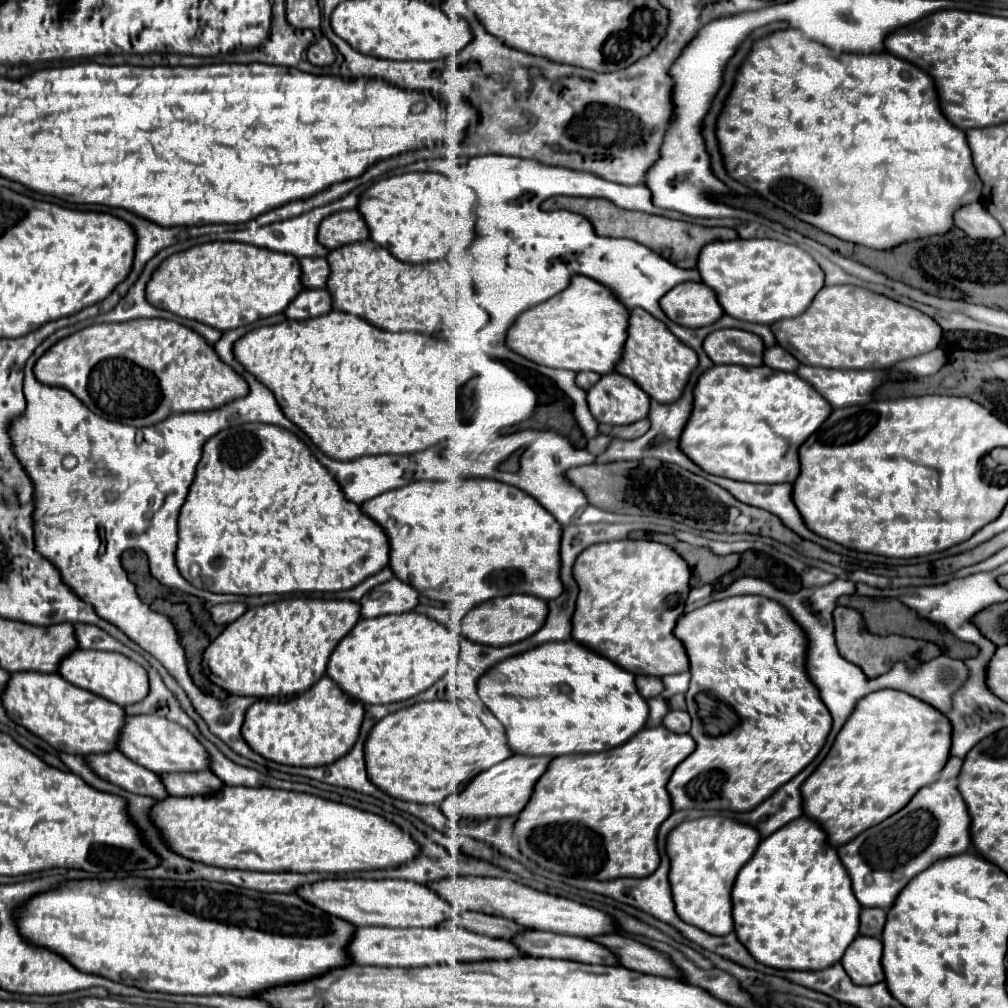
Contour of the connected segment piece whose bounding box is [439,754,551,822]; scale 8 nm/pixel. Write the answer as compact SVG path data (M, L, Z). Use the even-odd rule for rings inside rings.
M513 754L511 758L491 766L491 770L485 770L483 774L479 774L479 778L475 778L475 782L471 782L471 786L467 786L467 790L463 790L463 794L455 794L455 796L443 800L443 804L439 808L453 822L463 820L463 818L517 816L519 810L523 810L523 806L527 804L535 782L541 778L541 774L545 772L549 762L551 762L549 756Z

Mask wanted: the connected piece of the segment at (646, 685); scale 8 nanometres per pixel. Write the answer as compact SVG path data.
M637 676L635 686L645 700L651 700L653 696L659 696L663 692L661 678L657 678L657 676Z

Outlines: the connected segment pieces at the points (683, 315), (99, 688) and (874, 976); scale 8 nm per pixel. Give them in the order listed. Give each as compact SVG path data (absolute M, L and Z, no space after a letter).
M683 282L671 288L659 304L671 322L685 328L709 326L723 316L713 290L701 282Z
M77 648L75 652L71 652L71 656L67 656L59 664L59 676L71 682L73 686L89 690L119 706L141 702L149 692L149 680L145 670L137 662L127 660L123 654L117 654L117 652L97 652L97 650Z
M857 936L845 950L841 964L857 986L871 986L885 980L881 966L883 946L877 938Z

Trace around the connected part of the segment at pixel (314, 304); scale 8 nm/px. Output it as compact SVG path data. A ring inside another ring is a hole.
M301 290L287 306L285 316L291 320L305 320L327 314L331 310L331 294L327 290Z

